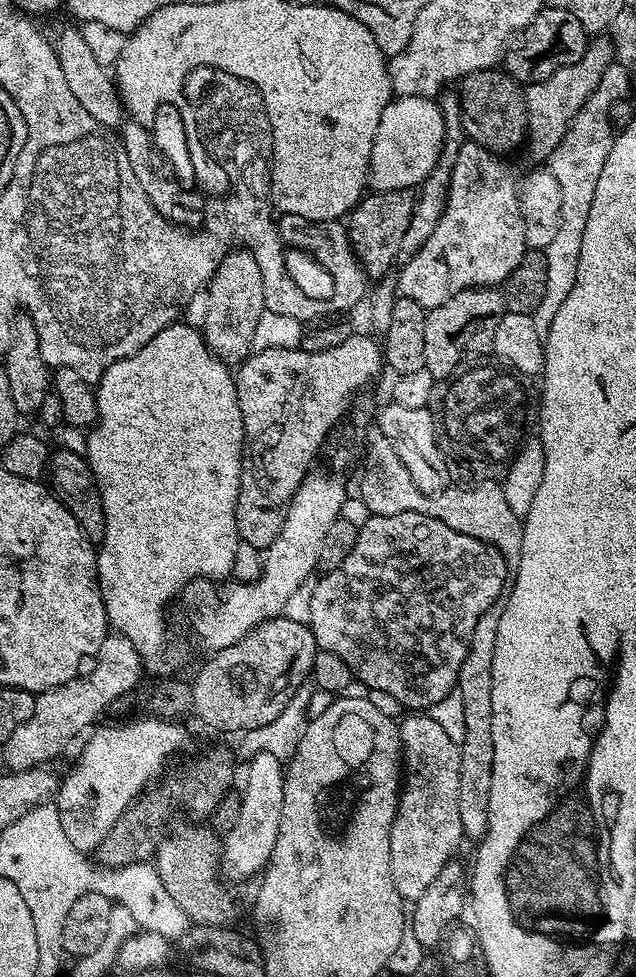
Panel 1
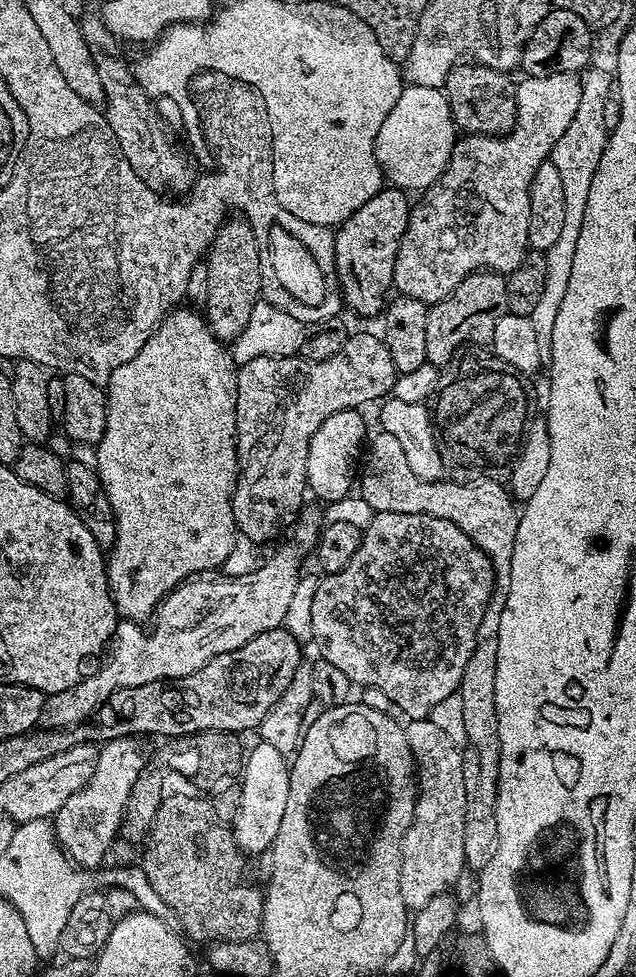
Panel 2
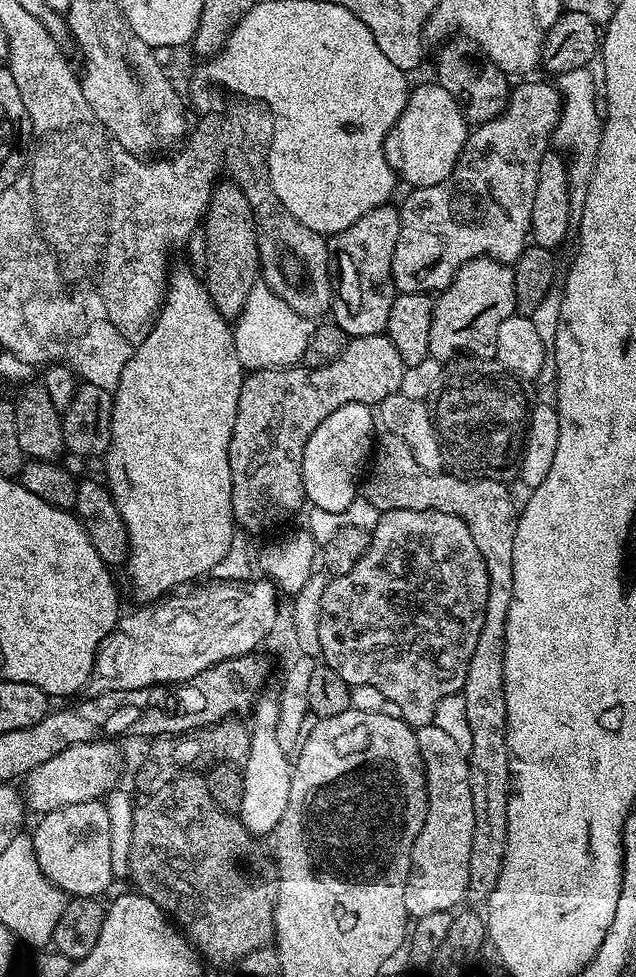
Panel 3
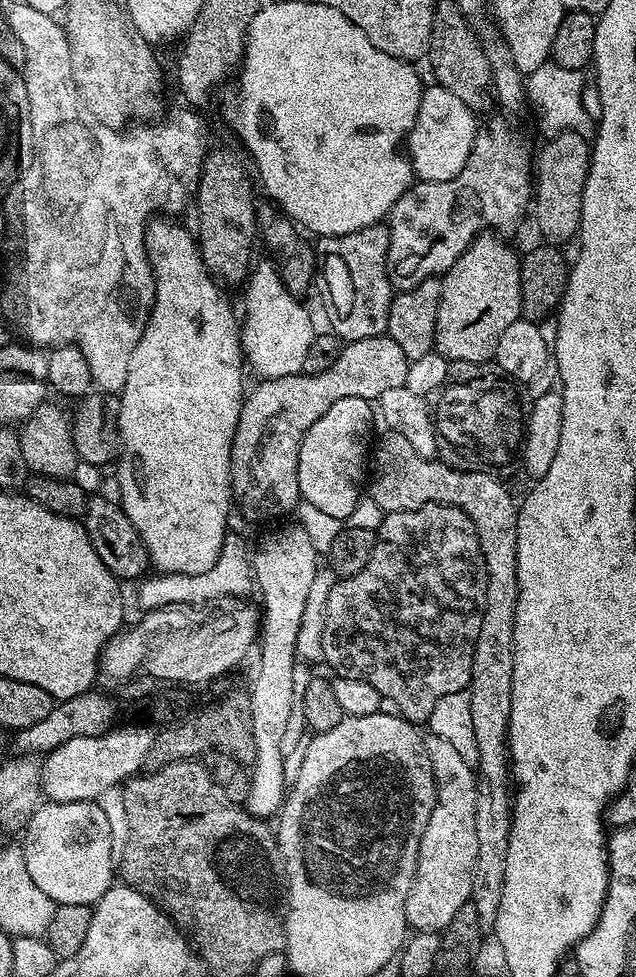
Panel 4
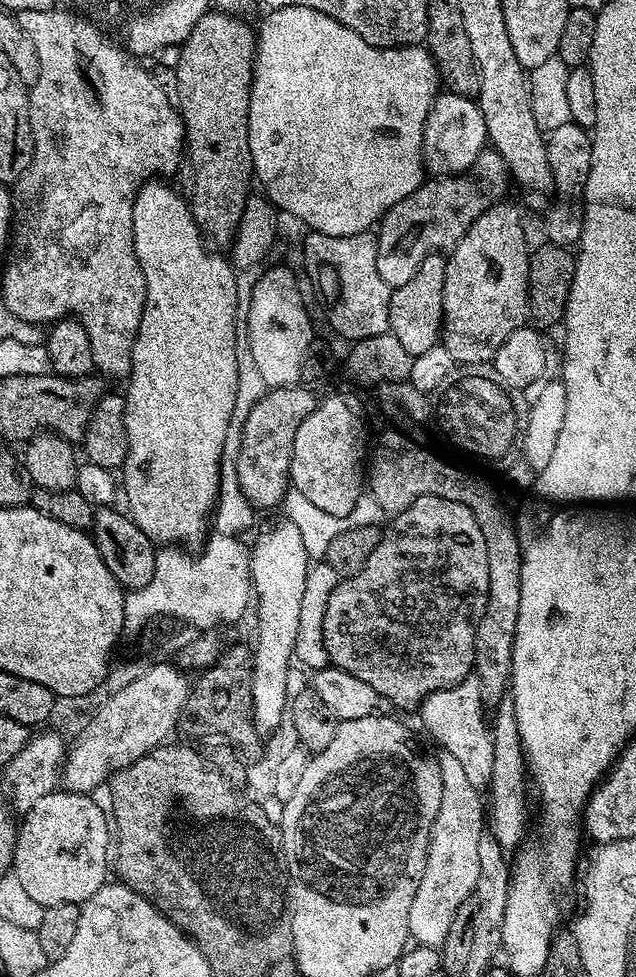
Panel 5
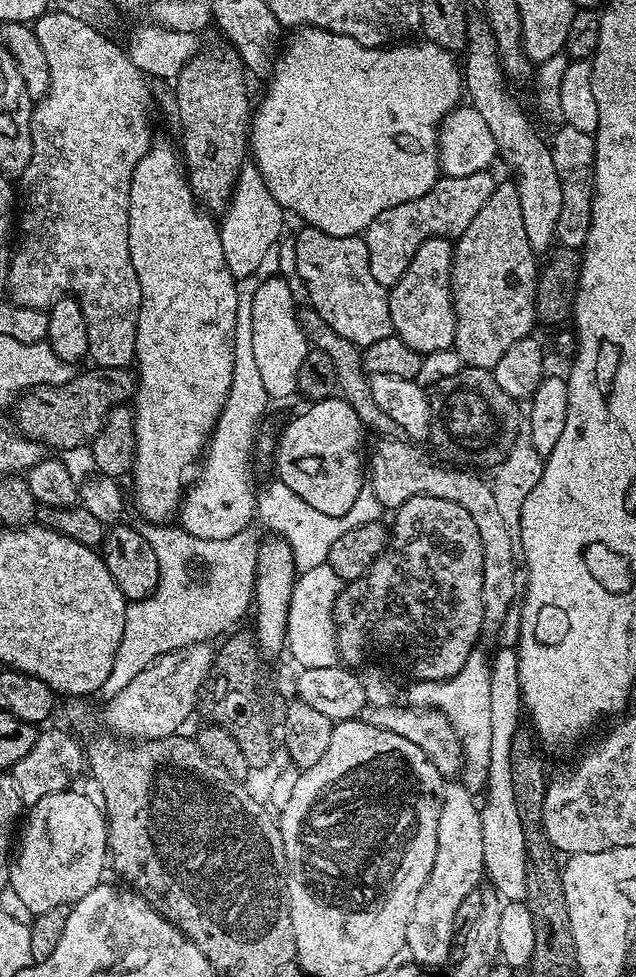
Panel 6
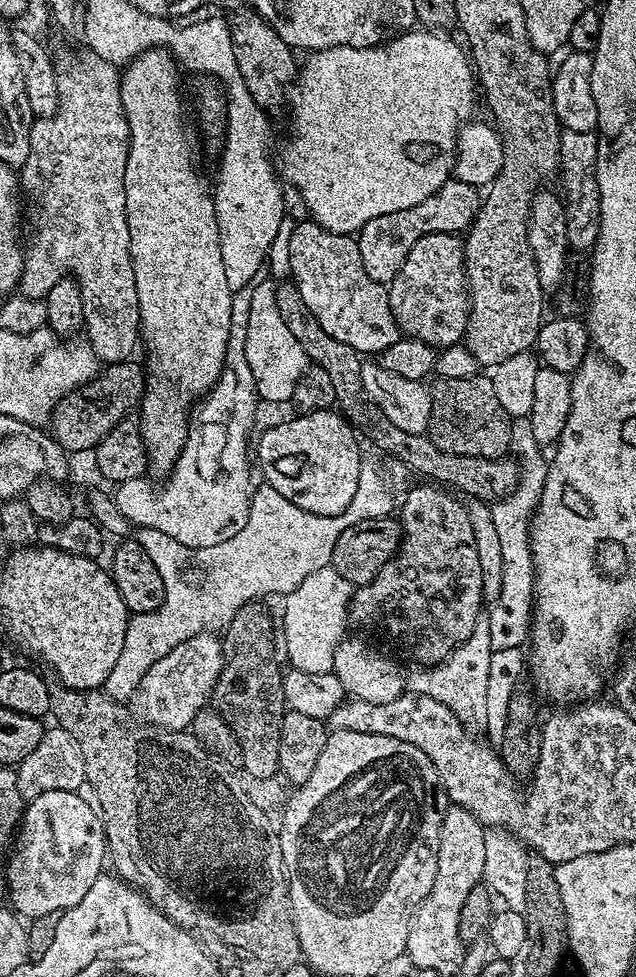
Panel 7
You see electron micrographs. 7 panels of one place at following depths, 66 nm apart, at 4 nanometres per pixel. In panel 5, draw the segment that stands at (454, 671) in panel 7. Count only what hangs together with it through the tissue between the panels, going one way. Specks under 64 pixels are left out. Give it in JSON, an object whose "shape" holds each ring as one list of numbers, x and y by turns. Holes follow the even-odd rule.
{"shape":[[475,674,467,676,462,682,458,682,454,686,450,686,446,690,438,690,434,694,430,694,421,702,418,709,418,715,420,715,421,722,424,723,425,730,428,731,429,734,432,735,433,738,441,744,439,747,443,749,443,751,454,754,454,759,460,765,462,765,462,771,466,773,466,779,470,782,470,786,474,786,474,790,478,790,481,793,483,793,485,789,489,787,489,784,491,782,491,771,494,767,494,742,492,741,492,729,490,727,489,717,484,717,484,712,486,712,486,705,484,705,484,703,482,702,482,686,478,686,478,678]]}

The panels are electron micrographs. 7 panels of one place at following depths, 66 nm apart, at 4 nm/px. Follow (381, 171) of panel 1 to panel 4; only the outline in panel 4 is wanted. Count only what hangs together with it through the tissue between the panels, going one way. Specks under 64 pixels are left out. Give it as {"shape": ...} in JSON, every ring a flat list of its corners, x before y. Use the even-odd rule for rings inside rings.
{"shape":[[439,86,431,87,424,88,416,121,408,132,406,155,412,163,413,173,420,180,446,182,457,176,462,166,466,166,466,158,470,158,478,116,462,102,462,98,458,98,458,94,450,94,450,90]]}

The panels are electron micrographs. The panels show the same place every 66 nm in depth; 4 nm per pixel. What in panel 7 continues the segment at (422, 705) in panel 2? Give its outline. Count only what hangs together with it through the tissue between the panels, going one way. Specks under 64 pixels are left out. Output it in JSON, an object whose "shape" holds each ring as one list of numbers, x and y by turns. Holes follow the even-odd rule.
{"shape":[[424,482,421,488,412,488,408,492,408,497,404,500,404,509,398,512,398,519,402,529,402,539,400,541,400,551,396,553,394,558,390,558,390,562,386,562,386,566,382,566,382,570,378,570,378,574,374,574,374,578,370,582,359,585,352,593,352,601,348,607,348,618,353,625,356,624,360,628,373,628,376,632,385,632,392,640,397,640,410,655,424,666,441,664,442,661,452,653,462,642,466,642,466,638,470,638,470,634,474,630,477,620,481,619,480,604,485,603,484,591,482,590,482,566,478,562,478,546,474,546,474,526,470,526,470,518,468,517,467,507,463,503,459,504,455,500,451,491,445,490,443,487,437,486,432,482]]}

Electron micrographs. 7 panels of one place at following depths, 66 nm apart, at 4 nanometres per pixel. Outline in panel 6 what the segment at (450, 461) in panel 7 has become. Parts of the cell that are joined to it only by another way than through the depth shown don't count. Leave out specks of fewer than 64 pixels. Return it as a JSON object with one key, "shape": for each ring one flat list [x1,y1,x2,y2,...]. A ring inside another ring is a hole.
{"shape":[[304,306,304,309,301,307,298,312,298,319,309,345,312,348,322,350,322,354,329,355,334,362,334,374,336,375,336,387,339,395,347,404,354,406,354,414,358,414,358,418,364,424,365,429,372,431,373,428,377,432,375,435,380,438,399,437,401,433,398,426,394,426,394,421,386,418,386,414,382,414,378,402,374,402,374,394,370,394,369,373,364,370,361,349,346,338,342,338,342,334,334,334,334,330,330,330,330,326,326,326,326,322,322,322,320,315,311,306]]}

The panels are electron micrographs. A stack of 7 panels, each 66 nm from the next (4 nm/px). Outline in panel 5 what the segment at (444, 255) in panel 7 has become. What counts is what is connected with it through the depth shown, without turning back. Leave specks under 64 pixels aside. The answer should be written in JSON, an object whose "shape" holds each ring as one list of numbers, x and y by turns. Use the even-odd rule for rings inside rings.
{"shape":[[437,254,428,256,418,266,414,278,403,286,392,289,390,310,388,311,388,331,411,356,426,354,434,345,441,343,444,330,442,310,442,290,446,286,445,257]]}

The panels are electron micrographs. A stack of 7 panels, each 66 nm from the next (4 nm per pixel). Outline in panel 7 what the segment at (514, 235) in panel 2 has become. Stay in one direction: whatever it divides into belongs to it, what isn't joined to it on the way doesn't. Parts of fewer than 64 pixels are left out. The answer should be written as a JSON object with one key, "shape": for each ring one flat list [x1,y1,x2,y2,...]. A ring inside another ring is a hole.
{"shape":[[450,178,441,188,434,190,430,198,418,202,418,206,410,206,410,210,394,210,394,214,382,214,382,218,370,218,370,222,366,222,355,237,358,254,362,258,362,270,366,270,373,284,391,284,398,270,402,270,410,254,410,246,414,246,418,238,439,232,463,233,472,227,481,199,482,192,477,185]]}

